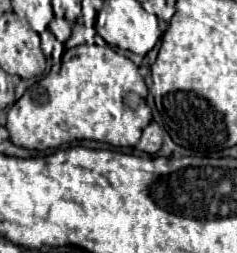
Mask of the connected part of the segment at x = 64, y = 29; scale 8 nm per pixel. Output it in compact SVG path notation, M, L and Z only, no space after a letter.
M54 17L51 24L48 25L48 29L53 32L59 42L65 42L71 36L71 26L69 26L69 22L65 22L65 18Z

